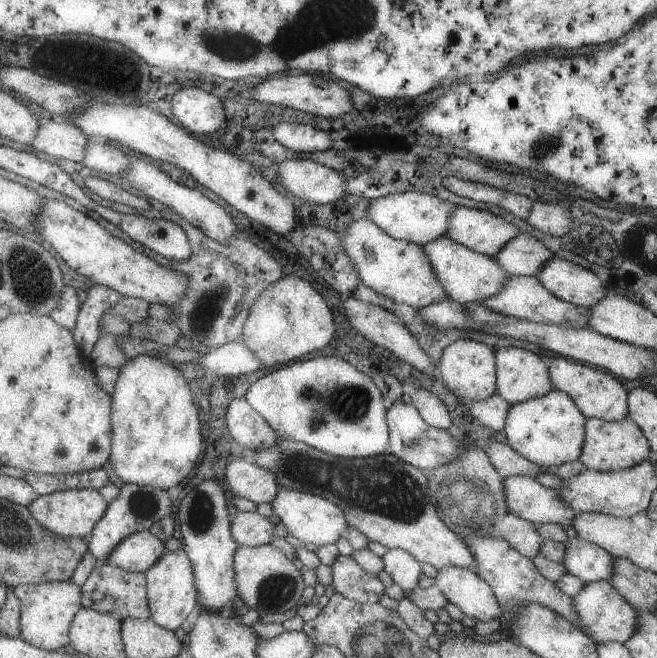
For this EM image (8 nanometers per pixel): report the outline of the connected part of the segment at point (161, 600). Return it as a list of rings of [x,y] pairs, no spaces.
[[[183,548],[173,552],[166,551],[161,560],[144,573],[147,578],[151,612],[153,612],[152,619],[167,630],[177,630],[191,616],[197,603],[199,604],[194,564],[189,554]]]

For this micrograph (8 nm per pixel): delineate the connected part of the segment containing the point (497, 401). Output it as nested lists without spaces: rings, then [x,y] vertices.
[[[499,393],[487,400],[459,400],[469,410],[473,419],[491,428],[495,433],[503,430],[506,416],[509,414],[510,404],[503,400]]]

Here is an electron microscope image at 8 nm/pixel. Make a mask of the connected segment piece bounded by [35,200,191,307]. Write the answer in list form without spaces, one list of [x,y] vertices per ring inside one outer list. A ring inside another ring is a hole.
[[[43,200],[35,228],[77,273],[89,277],[94,284],[105,284],[125,297],[137,297],[149,303],[172,307],[183,300],[189,288],[191,280],[187,274],[157,264],[153,258],[144,252],[137,252],[133,246],[105,230],[99,222],[67,206],[65,202]]]

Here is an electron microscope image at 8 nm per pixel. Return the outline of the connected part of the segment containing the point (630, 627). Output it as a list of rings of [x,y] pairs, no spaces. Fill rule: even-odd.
[[[607,581],[589,582],[573,596],[571,600],[573,610],[577,612],[579,628],[594,642],[607,641],[625,642],[635,630],[637,624],[637,611],[629,606]]]

